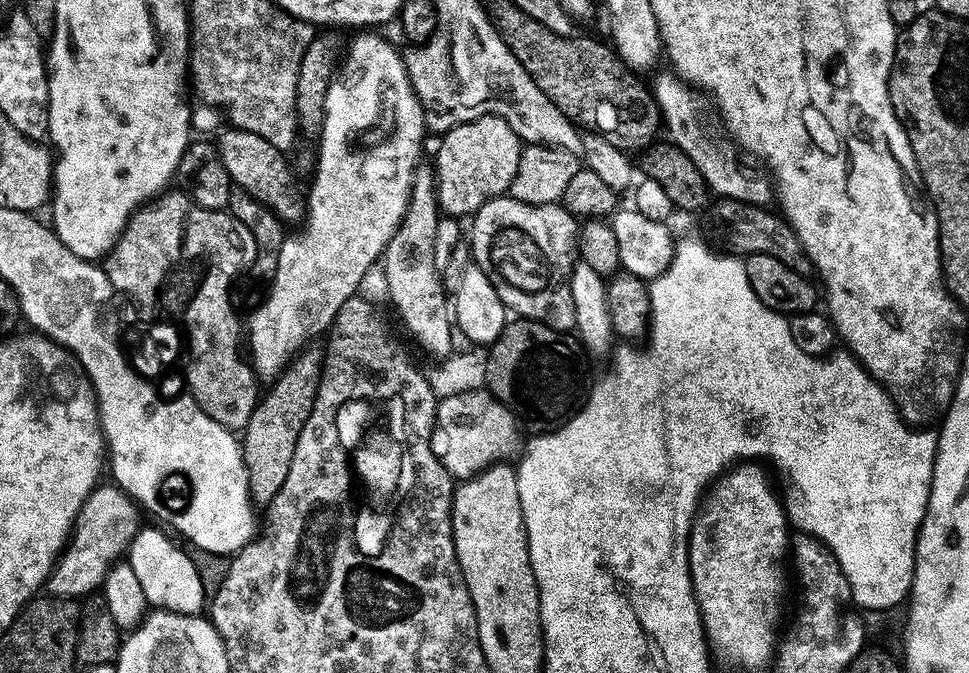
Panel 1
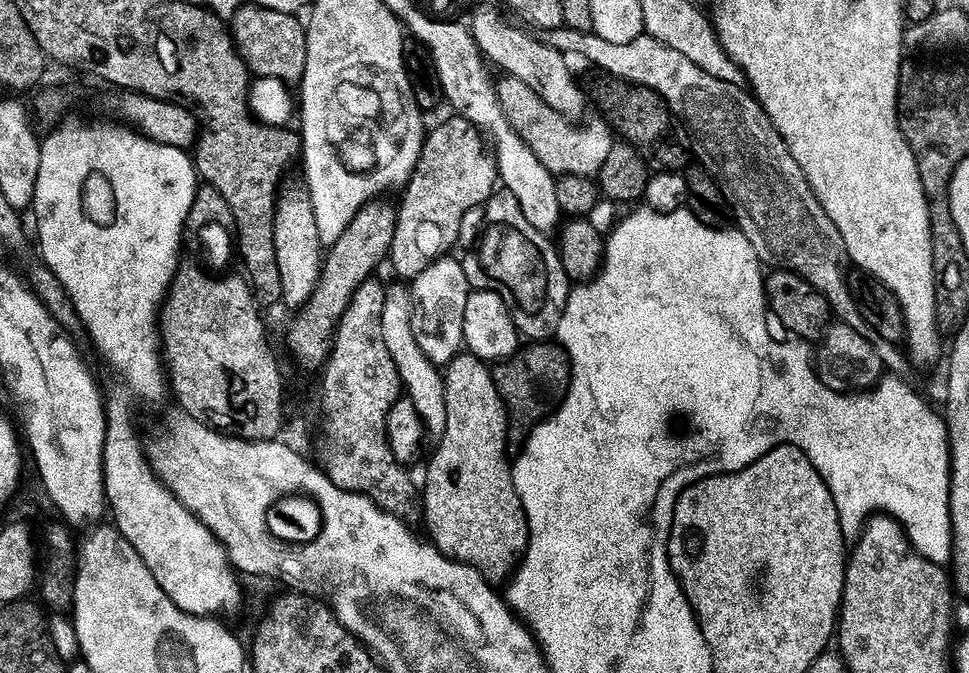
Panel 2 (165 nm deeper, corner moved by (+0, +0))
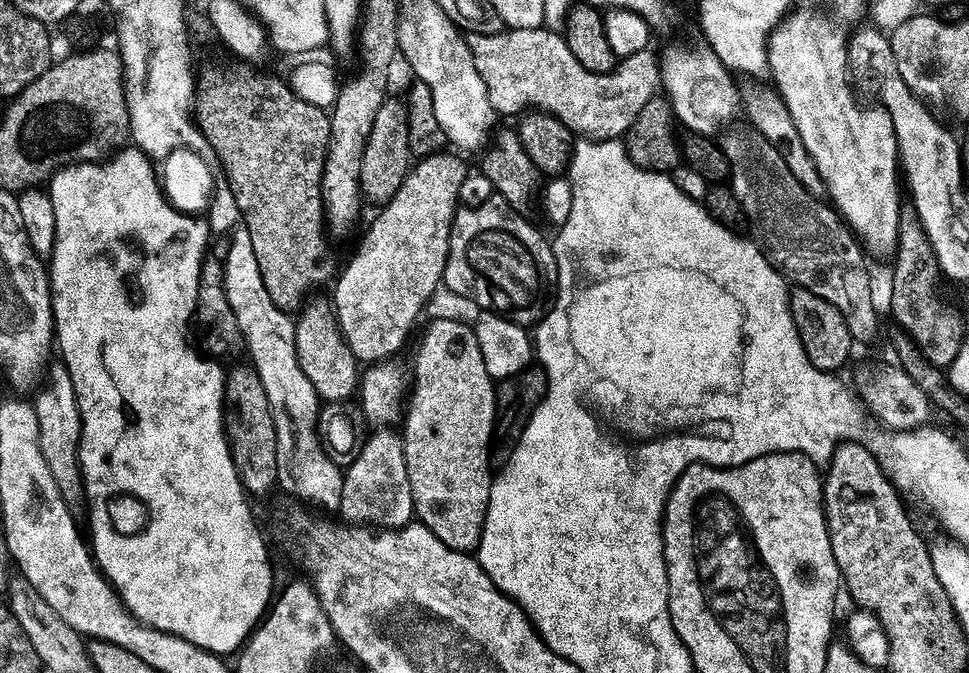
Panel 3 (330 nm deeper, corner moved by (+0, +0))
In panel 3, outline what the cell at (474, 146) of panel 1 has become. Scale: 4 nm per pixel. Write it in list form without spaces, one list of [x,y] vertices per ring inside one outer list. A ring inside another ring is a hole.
[[[445,150],[427,156],[409,171],[398,194],[394,194],[394,198],[379,209],[380,217],[369,226],[352,261],[335,277],[336,289],[330,295],[330,303],[336,313],[336,324],[348,343],[348,349],[361,365],[393,359],[397,355],[395,352],[407,342],[424,303],[435,294],[436,287],[441,287],[452,218],[458,207],[459,187],[466,175],[463,162],[451,154],[456,155]]]

